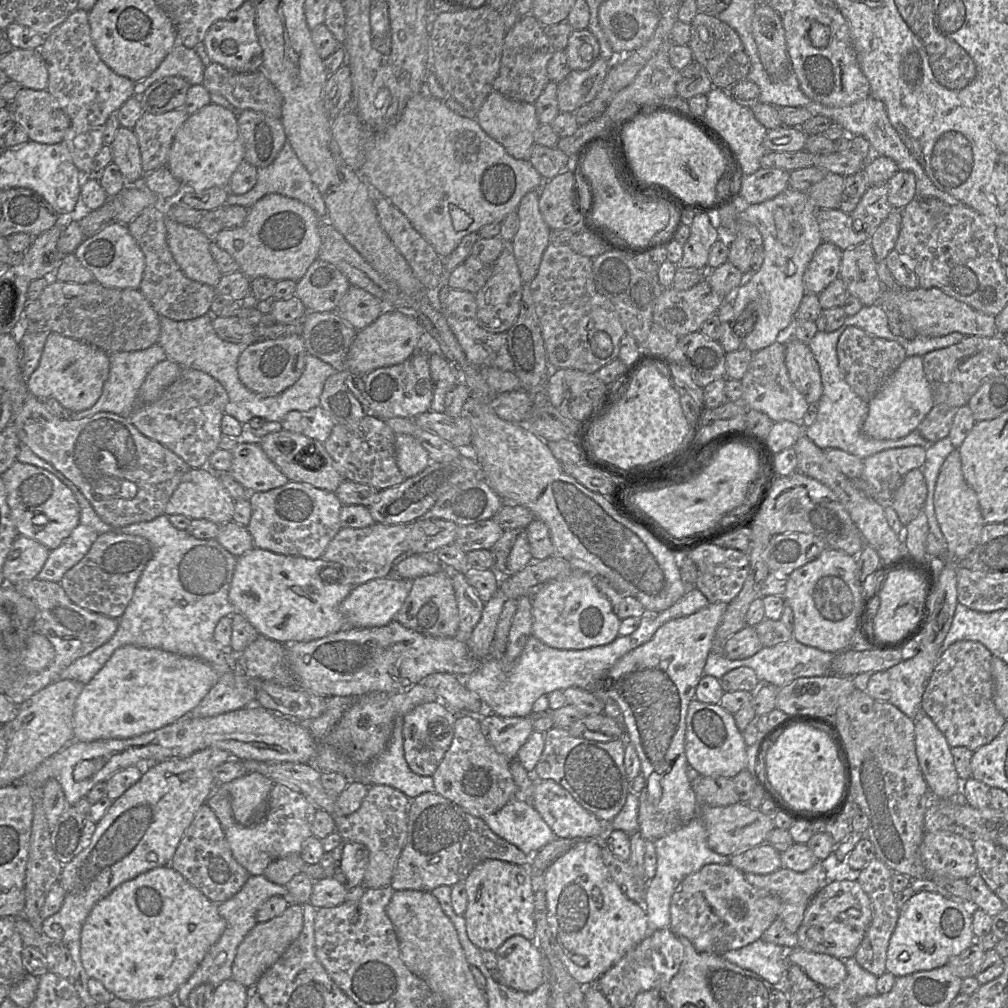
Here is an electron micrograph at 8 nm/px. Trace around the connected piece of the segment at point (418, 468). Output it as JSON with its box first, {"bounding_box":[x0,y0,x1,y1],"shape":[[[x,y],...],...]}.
{"bounding_box":[395,434,431,478],"shape":[[[397,434],[395,447],[396,462],[405,478],[419,474],[431,461],[428,451],[411,435]]]}

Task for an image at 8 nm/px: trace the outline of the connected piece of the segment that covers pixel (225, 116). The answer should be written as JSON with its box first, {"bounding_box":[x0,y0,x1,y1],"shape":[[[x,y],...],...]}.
{"bounding_box":[166,104,244,192],"shape":[[[208,104],[190,114],[177,131],[166,167],[183,185],[196,192],[212,187],[227,188],[231,176],[244,160],[244,143],[238,115],[220,105]]]}

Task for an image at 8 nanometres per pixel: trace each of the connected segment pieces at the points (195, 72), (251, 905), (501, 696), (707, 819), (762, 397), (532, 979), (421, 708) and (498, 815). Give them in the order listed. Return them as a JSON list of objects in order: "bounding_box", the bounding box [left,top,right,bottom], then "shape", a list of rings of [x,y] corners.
[{"bounding_box":[134,42,205,95],"shape":[[[178,42],[151,75],[135,83],[134,95],[143,94],[154,82],[169,76],[181,77],[191,86],[202,84],[205,68],[195,49]]]},{"bounding_box":[175,875,288,1004],"shape":[[[250,875],[243,888],[235,896],[217,905],[219,915],[226,921],[225,931],[219,940],[209,949],[194,974],[176,992],[175,1000],[178,1004],[187,1004],[191,991],[201,984],[210,984],[216,988],[223,981],[232,978],[232,964],[237,948],[245,936],[257,924],[255,915],[258,909],[273,896],[288,898],[286,886],[274,884],[263,875]]]},{"bounding_box":[464,587,708,717],"shape":[[[688,587],[686,593],[669,608],[657,613],[646,612],[633,633],[618,635],[611,643],[581,650],[553,648],[530,635],[515,663],[507,663],[504,658],[485,659],[475,672],[464,677],[464,684],[468,690],[478,695],[490,713],[502,717],[529,717],[535,700],[542,695],[570,687],[591,692],[595,680],[622,656],[648,642],[660,626],[672,619],[691,615],[708,604],[708,599],[698,588]]]},{"bounding_box":[698,802,775,856],"shape":[[[742,802],[728,806],[701,805],[698,816],[706,827],[709,847],[716,853],[726,856],[765,843],[768,833],[775,828],[773,818]]]},{"bounding_box":[741,332,809,423],"shape":[[[787,332],[771,345],[755,352],[741,379],[741,403],[747,409],[765,413],[773,422],[791,421],[801,423],[809,403],[791,382],[785,364],[785,343],[792,338],[792,332]]]},{"bounding_box":[495,935,545,993],"shape":[[[514,935],[495,953],[497,969],[507,987],[530,993],[545,980],[545,959],[537,942],[532,942],[521,935]]]},{"bounding_box":[403,701,456,776],"shape":[[[439,701],[418,705],[403,717],[404,755],[414,773],[433,776],[452,742],[455,719],[456,715]]]},{"bounding_box":[483,794,556,855],"shape":[[[518,794],[498,812],[485,816],[483,820],[496,835],[515,845],[525,855],[536,854],[556,838],[534,807]]]}]

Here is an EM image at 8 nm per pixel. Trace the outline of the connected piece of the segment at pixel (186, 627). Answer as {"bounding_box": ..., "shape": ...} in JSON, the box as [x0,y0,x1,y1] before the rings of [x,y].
{"bounding_box":[57,475,238,685],"shape":[[[63,475],[63,477],[64,477],[64,478],[65,478],[65,479],[66,479],[66,480],[67,480],[67,481],[69,481],[69,482],[70,482],[70,483],[71,483],[71,484],[70,484],[70,486],[69,486],[69,485],[68,485],[68,484],[67,484],[67,483],[66,483],[66,482],[64,482],[64,483],[65,483],[65,484],[66,484],[66,486],[67,486],[67,487],[68,487],[68,488],[69,488],[69,489],[70,489],[70,490],[71,490],[71,491],[72,491],[72,493],[73,493],[73,494],[74,494],[74,496],[75,496],[75,498],[76,498],[76,500],[77,500],[77,502],[78,502],[78,504],[79,504],[79,507],[80,507],[80,524],[81,524],[81,525],[86,525],[86,526],[88,526],[88,527],[90,527],[90,528],[91,528],[91,529],[93,529],[93,530],[94,530],[94,531],[96,531],[96,532],[97,532],[97,533],[98,533],[98,534],[99,534],[99,535],[100,535],[100,534],[103,534],[103,533],[106,533],[106,532],[110,532],[110,531],[114,531],[114,530],[118,530],[118,531],[119,531],[119,532],[121,532],[121,533],[123,533],[123,534],[130,534],[130,535],[137,535],[137,536],[141,536],[141,537],[143,537],[143,538],[145,538],[145,539],[146,539],[146,540],[148,540],[148,541],[149,541],[149,542],[150,542],[150,543],[151,543],[151,545],[152,545],[152,547],[153,547],[153,556],[152,556],[152,558],[151,558],[151,559],[150,559],[150,561],[149,561],[149,562],[148,562],[148,563],[147,563],[147,565],[146,565],[146,567],[145,567],[145,568],[144,568],[144,570],[143,570],[143,572],[142,572],[142,574],[141,574],[141,576],[140,576],[140,578],[139,578],[139,580],[138,580],[138,582],[137,582],[137,584],[136,584],[136,587],[135,587],[135,590],[134,590],[134,594],[133,594],[133,596],[132,596],[132,599],[131,599],[131,601],[130,601],[130,603],[129,603],[129,604],[128,604],[128,606],[127,606],[127,608],[126,608],[126,610],[125,610],[125,612],[124,612],[124,613],[123,613],[123,615],[122,615],[122,616],[121,616],[121,617],[120,617],[120,618],[119,618],[119,619],[118,619],[118,629],[117,629],[117,631],[116,631],[116,633],[115,633],[115,634],[114,634],[114,635],[113,635],[113,637],[112,637],[112,638],[111,638],[111,639],[110,639],[110,640],[109,640],[109,641],[107,641],[107,642],[106,642],[106,643],[105,643],[105,644],[103,644],[103,645],[102,645],[102,646],[100,646],[100,647],[99,647],[99,648],[97,648],[97,649],[96,649],[96,650],[94,650],[94,651],[93,651],[93,652],[92,652],[92,653],[90,653],[90,654],[88,654],[88,655],[87,655],[87,656],[84,656],[84,657],[81,657],[81,658],[79,658],[79,659],[77,659],[77,660],[76,660],[76,661],[75,661],[75,662],[74,662],[74,663],[72,663],[72,665],[70,665],[70,666],[69,666],[69,667],[68,667],[68,668],[66,668],[66,669],[65,669],[65,670],[64,670],[64,671],[63,671],[63,672],[62,672],[62,673],[61,673],[61,674],[60,674],[60,675],[59,675],[59,677],[58,677],[58,679],[57,679],[57,681],[58,681],[58,680],[74,680],[74,681],[78,681],[78,682],[80,682],[80,683],[82,683],[82,684],[84,684],[84,685],[86,685],[86,684],[88,684],[88,683],[89,683],[89,682],[90,682],[90,681],[91,681],[91,680],[92,680],[92,679],[93,679],[93,678],[94,678],[94,677],[95,677],[95,675],[96,675],[96,674],[97,674],[97,673],[98,673],[98,672],[99,672],[99,671],[100,671],[100,670],[101,670],[101,669],[102,669],[102,668],[103,668],[103,667],[104,667],[104,665],[105,665],[105,664],[106,664],[106,663],[107,663],[107,661],[108,661],[108,660],[109,660],[109,659],[110,659],[110,658],[111,658],[111,656],[112,656],[112,655],[113,655],[113,653],[114,653],[114,652],[115,652],[115,651],[116,651],[116,650],[117,650],[117,649],[118,649],[118,648],[120,648],[120,647],[123,647],[123,646],[125,646],[125,645],[135,645],[135,646],[138,646],[138,647],[143,647],[143,648],[156,648],[156,649],[161,649],[161,650],[164,650],[164,651],[167,651],[167,652],[171,652],[171,653],[175,653],[175,654],[179,654],[179,655],[182,655],[182,656],[187,656],[187,657],[192,657],[192,658],[197,658],[197,659],[200,659],[200,660],[203,660],[203,661],[205,661],[205,662],[207,662],[207,663],[208,663],[208,664],[210,664],[210,665],[211,665],[211,666],[212,666],[212,667],[213,667],[213,668],[214,668],[214,669],[215,669],[215,670],[216,670],[216,671],[217,671],[217,672],[218,672],[218,674],[219,674],[219,675],[223,675],[223,674],[224,674],[224,673],[226,673],[226,672],[228,672],[228,671],[229,671],[229,670],[230,670],[230,669],[231,669],[231,656],[232,656],[232,653],[231,653],[231,651],[230,651],[230,650],[228,650],[228,649],[223,649],[223,648],[222,648],[222,647],[221,647],[221,646],[220,646],[220,645],[219,645],[219,644],[218,644],[218,643],[217,643],[217,642],[216,642],[216,641],[215,641],[215,639],[214,639],[214,630],[215,630],[215,627],[216,627],[216,625],[217,625],[217,624],[218,624],[218,622],[219,622],[219,620],[220,620],[220,619],[221,619],[221,618],[222,618],[222,617],[224,617],[224,616],[227,616],[227,615],[230,615],[230,616],[231,616],[231,615],[233,615],[233,614],[234,614],[234,613],[235,613],[235,612],[236,612],[236,609],[235,609],[235,607],[234,607],[234,605],[233,605],[233,604],[232,604],[232,603],[231,603],[231,601],[230,601],[230,600],[229,600],[229,590],[230,590],[230,586],[231,586],[231,582],[232,582],[232,578],[233,578],[233,574],[234,574],[234,570],[235,570],[235,566],[236,566],[236,562],[237,562],[237,558],[238,558],[238,557],[236,557],[236,556],[234,556],[234,555],[233,555],[233,554],[231,554],[231,553],[230,553],[230,552],[229,552],[229,551],[228,551],[228,550],[226,550],[226,549],[225,549],[225,548],[224,548],[224,547],[223,547],[223,546],[222,546],[222,545],[221,545],[221,544],[220,544],[220,543],[219,543],[219,542],[218,542],[218,541],[217,541],[217,540],[216,540],[216,539],[215,539],[215,538],[214,538],[214,539],[197,539],[197,538],[195,538],[195,537],[194,537],[194,536],[192,536],[192,535],[191,535],[191,534],[189,534],[189,533],[188,533],[188,531],[186,531],[186,530],[180,530],[180,529],[177,529],[177,528],[176,528],[176,527],[174,527],[174,526],[173,526],[173,525],[172,525],[172,524],[171,524],[171,522],[170,522],[170,520],[169,520],[169,519],[168,519],[168,516],[167,516],[167,515],[166,515],[166,514],[163,514],[163,515],[160,515],[160,516],[158,516],[158,517],[157,517],[157,518],[155,518],[155,519],[153,519],[153,520],[151,520],[151,521],[145,521],[145,522],[139,522],[139,523],[134,523],[134,524],[131,524],[131,525],[128,525],[128,526],[125,526],[125,527],[122,527],[122,528],[118,528],[118,529],[115,529],[115,528],[114,528],[114,527],[112,527],[112,526],[110,526],[110,525],[109,525],[109,524],[107,524],[107,523],[105,523],[105,522],[104,522],[104,521],[103,521],[103,520],[102,520],[102,519],[101,519],[101,518],[100,518],[100,517],[99,517],[99,516],[98,516],[98,514],[97,514],[97,513],[96,513],[96,512],[95,512],[95,510],[94,510],[94,509],[93,509],[93,507],[92,507],[92,505],[91,505],[91,504],[90,504],[90,502],[89,502],[89,501],[88,501],[88,500],[87,500],[87,499],[86,499],[86,498],[85,498],[85,496],[84,496],[84,495],[83,495],[83,494],[82,494],[82,492],[81,492],[81,491],[80,491],[80,490],[79,490],[79,488],[78,488],[78,487],[77,487],[77,486],[76,486],[76,485],[74,485],[74,484],[73,484],[73,483],[72,483],[72,482],[71,482],[71,481],[70,481],[70,480],[69,480],[69,479],[67,479],[67,478],[66,478],[66,477],[65,477],[65,476],[64,476],[64,475]]]}

